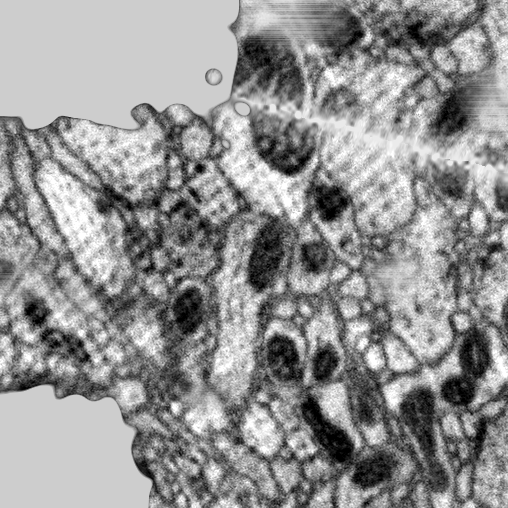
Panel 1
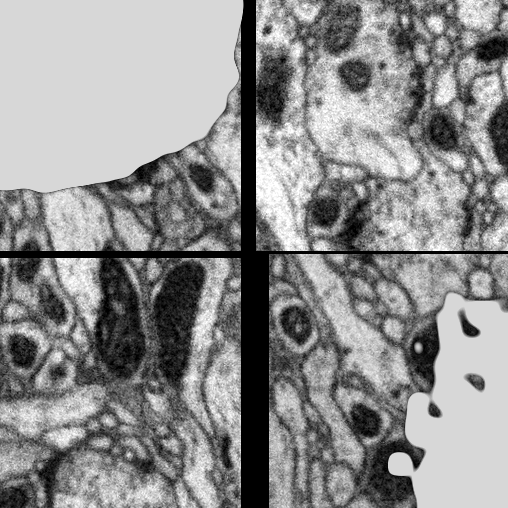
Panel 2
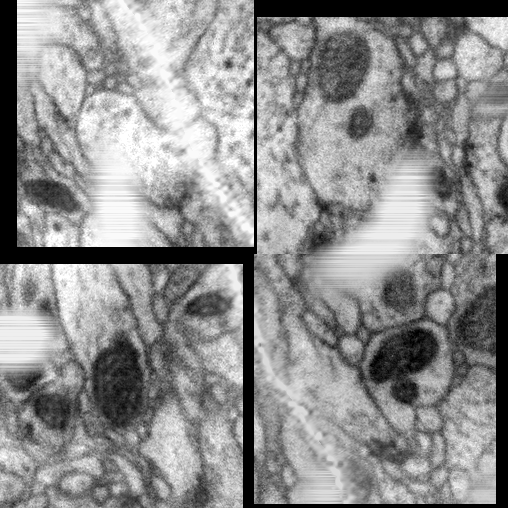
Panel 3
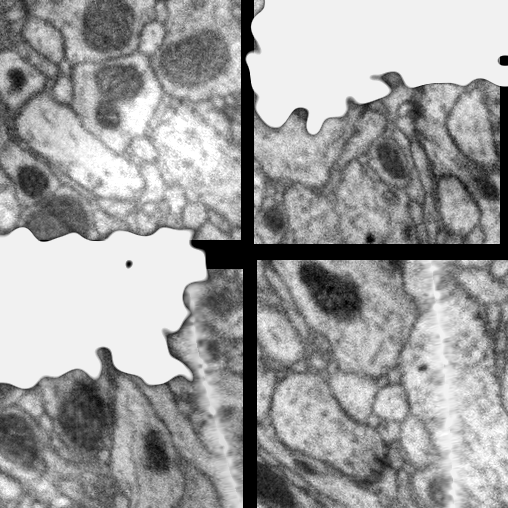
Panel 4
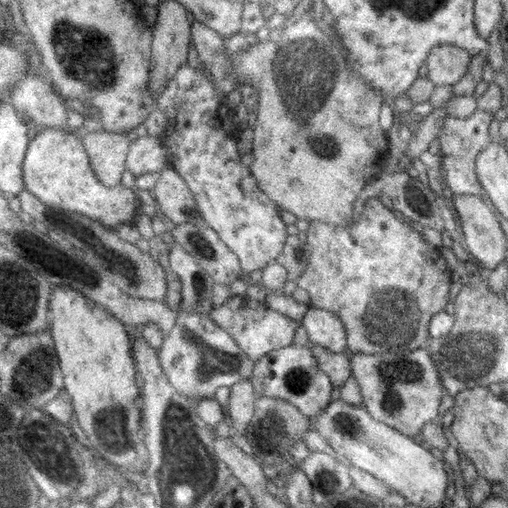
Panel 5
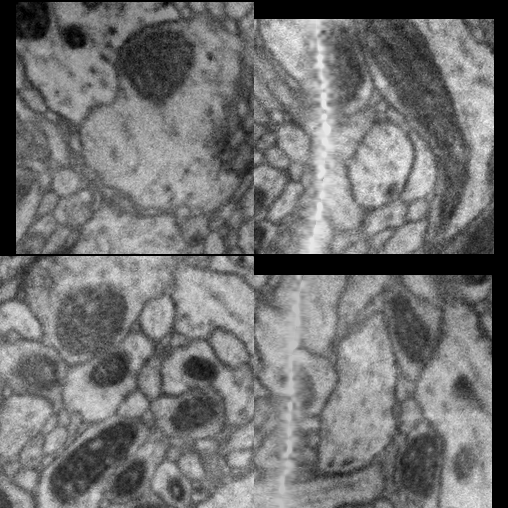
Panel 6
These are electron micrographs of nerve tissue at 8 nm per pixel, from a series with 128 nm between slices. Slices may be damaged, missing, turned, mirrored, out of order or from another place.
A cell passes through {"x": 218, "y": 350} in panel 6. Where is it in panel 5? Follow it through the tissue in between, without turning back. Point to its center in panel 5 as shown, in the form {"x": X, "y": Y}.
{"x": 241, "y": 403}

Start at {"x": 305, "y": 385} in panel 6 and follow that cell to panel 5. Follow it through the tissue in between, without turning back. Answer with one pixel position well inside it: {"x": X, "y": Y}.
{"x": 199, "y": 357}

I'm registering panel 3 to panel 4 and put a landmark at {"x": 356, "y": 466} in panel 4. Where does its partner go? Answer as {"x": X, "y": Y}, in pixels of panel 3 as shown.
{"x": 162, "y": 189}

